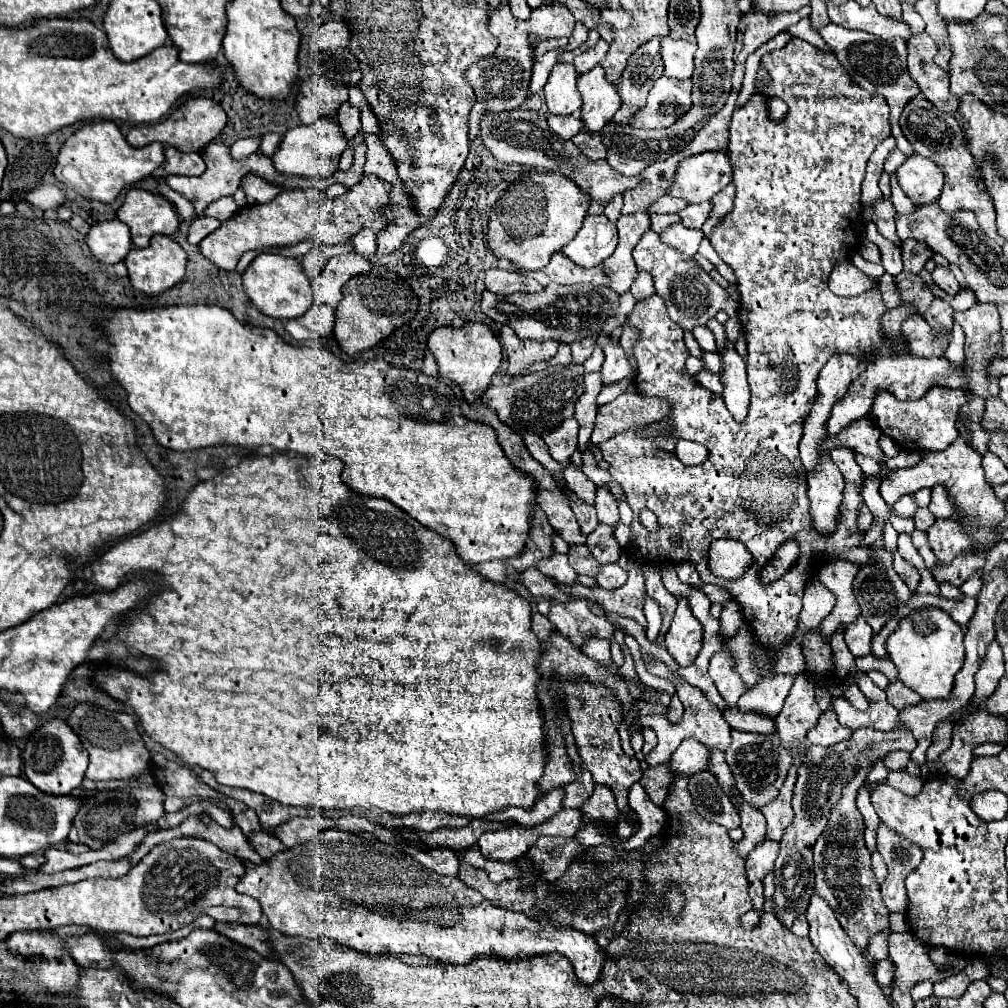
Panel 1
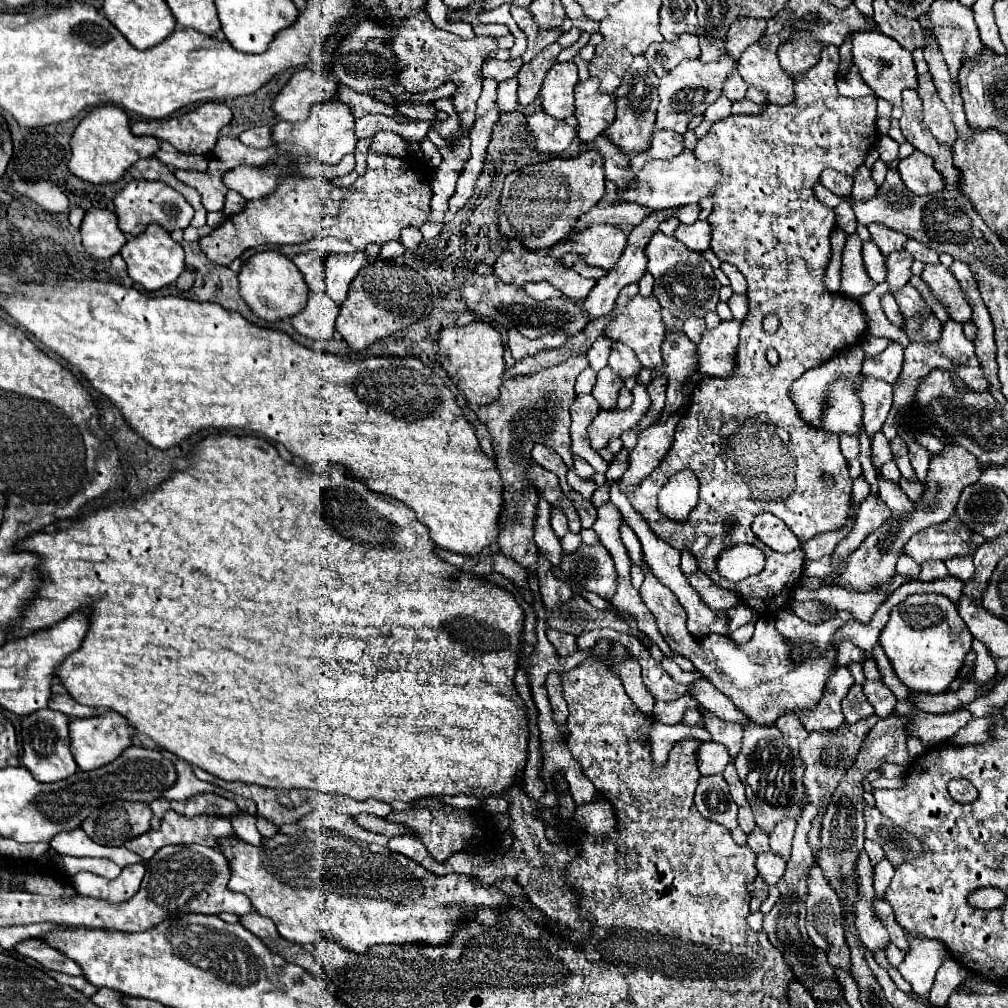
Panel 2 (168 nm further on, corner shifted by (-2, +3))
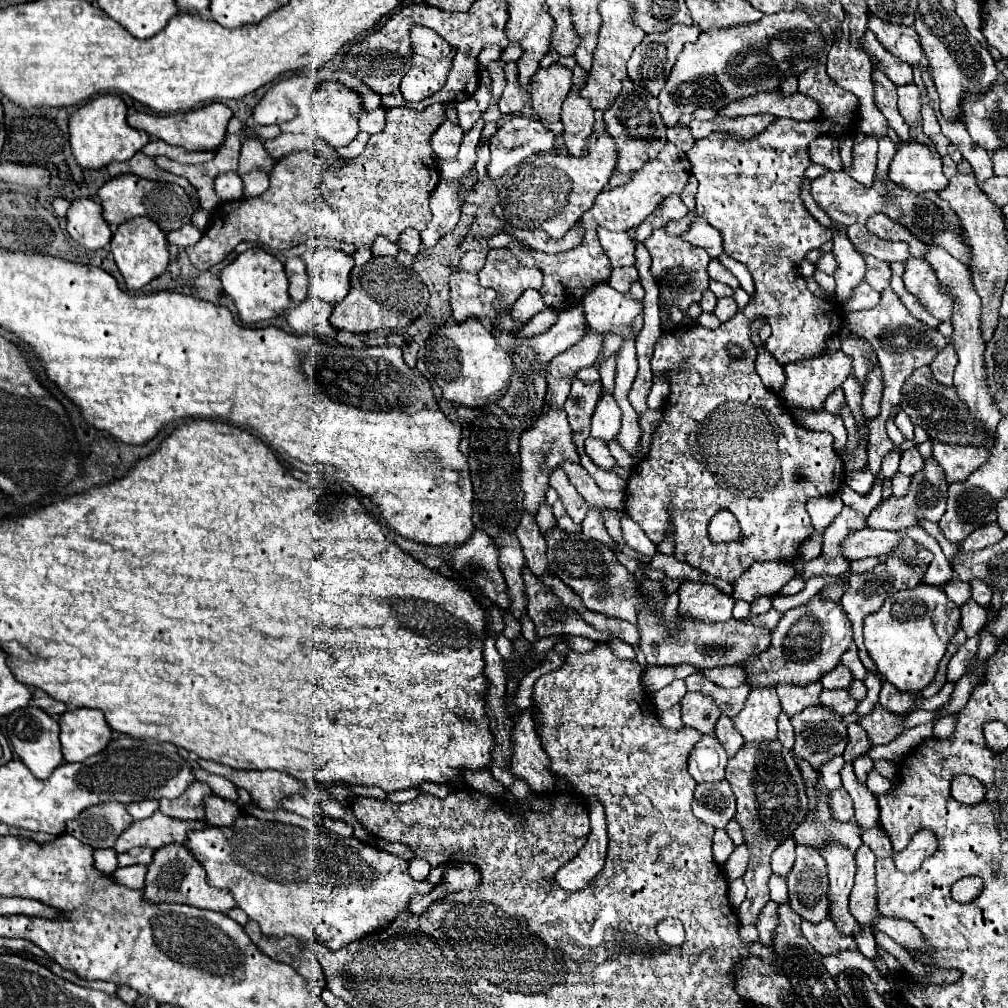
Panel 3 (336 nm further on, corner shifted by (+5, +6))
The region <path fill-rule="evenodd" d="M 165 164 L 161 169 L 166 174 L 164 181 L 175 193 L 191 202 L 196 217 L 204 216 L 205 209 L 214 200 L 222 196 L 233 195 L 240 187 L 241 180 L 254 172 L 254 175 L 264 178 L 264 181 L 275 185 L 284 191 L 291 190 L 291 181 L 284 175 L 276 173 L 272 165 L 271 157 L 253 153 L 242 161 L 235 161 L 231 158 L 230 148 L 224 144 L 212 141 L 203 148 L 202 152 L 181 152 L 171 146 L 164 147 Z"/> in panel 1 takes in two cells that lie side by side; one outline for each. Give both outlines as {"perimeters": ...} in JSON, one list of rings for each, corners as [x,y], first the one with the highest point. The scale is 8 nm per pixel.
{"perimeters":[[[[212,141],[203,148],[201,153],[203,171],[200,176],[176,176],[166,175],[164,181],[175,193],[179,193],[183,198],[191,202],[196,217],[204,216],[205,209],[213,203],[214,200],[222,196],[233,195],[235,190],[240,187],[241,180],[248,175],[248,172],[254,172],[254,175],[264,178],[264,181],[275,185],[284,191],[291,190],[291,181],[284,175],[276,173],[272,165],[271,157],[263,156],[259,153],[253,153],[242,161],[235,161],[231,158],[230,148],[224,144]]],[[[171,146],[164,147],[165,164],[161,169],[166,175],[197,177],[203,171],[200,152],[181,152]]]]}

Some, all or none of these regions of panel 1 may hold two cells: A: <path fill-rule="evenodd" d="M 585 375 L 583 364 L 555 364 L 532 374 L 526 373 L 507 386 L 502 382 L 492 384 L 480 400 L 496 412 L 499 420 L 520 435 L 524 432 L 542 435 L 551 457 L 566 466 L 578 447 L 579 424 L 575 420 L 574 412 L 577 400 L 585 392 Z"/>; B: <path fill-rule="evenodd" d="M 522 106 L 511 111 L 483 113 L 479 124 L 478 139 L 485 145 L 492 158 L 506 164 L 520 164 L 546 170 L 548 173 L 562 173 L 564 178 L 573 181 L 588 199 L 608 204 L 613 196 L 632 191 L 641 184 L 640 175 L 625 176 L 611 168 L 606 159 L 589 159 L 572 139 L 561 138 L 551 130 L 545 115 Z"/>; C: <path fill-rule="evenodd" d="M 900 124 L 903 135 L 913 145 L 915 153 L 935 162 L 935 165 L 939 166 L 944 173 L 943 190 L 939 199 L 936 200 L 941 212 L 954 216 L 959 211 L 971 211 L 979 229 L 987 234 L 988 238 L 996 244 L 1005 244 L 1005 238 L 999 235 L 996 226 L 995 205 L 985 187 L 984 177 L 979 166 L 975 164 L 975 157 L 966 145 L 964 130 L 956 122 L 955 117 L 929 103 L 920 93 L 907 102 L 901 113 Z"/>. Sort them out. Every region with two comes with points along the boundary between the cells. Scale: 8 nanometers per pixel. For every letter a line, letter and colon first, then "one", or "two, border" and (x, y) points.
A: two, border (573, 417), (565, 418), (553, 429), (544, 431), (541, 434)
B: one
C: one

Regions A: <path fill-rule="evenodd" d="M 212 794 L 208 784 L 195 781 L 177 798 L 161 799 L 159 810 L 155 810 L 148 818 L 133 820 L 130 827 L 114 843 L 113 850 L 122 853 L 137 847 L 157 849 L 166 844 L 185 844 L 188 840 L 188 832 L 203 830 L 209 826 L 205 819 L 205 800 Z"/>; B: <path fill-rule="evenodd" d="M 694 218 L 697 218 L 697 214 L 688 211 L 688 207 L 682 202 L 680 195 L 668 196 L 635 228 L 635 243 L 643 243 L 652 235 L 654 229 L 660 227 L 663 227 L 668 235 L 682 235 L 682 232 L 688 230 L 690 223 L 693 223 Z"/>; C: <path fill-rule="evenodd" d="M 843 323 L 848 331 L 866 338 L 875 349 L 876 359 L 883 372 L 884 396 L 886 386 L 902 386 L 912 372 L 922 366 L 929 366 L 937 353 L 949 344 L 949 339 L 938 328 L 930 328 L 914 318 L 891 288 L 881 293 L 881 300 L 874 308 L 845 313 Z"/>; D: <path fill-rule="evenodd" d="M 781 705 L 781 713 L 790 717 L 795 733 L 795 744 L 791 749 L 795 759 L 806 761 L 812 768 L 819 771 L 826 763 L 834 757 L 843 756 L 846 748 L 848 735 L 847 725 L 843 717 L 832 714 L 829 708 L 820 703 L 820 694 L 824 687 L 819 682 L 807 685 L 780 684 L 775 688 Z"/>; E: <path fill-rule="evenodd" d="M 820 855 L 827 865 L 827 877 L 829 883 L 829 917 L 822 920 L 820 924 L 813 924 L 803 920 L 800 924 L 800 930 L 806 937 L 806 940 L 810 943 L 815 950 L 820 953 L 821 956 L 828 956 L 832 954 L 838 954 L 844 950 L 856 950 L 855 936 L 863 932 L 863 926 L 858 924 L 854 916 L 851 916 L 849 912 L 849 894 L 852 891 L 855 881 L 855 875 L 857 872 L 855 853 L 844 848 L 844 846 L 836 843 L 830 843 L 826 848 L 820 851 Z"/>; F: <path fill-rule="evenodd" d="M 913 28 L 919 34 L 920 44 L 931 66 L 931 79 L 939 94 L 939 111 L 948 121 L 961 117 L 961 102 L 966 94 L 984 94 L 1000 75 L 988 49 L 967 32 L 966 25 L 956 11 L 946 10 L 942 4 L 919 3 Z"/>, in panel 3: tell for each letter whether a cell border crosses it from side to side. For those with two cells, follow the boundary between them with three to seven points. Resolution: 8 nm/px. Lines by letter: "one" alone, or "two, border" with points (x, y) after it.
A: two, border (159, 810), (174, 818), (204, 819)
B: two, border (689, 212), (680, 219), (670, 220), (663, 227)
C: one
D: two, border (820, 705), (811, 705), (790, 717)
E: two, border (830, 916), (840, 930), (854, 936)
F: one

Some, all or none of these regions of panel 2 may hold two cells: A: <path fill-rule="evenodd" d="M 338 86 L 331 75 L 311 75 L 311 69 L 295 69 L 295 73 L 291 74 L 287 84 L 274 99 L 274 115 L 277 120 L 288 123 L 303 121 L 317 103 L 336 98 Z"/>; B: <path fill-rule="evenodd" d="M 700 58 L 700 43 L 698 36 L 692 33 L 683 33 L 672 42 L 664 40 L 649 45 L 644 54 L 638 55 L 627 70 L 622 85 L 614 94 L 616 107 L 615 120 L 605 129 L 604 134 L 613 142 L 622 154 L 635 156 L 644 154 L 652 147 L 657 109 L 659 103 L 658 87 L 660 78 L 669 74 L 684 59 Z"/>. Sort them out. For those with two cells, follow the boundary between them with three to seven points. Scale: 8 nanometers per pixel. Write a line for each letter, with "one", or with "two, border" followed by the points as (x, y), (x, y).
A: one
B: two, border (644, 54), (644, 59), (649, 69), (659, 78)

